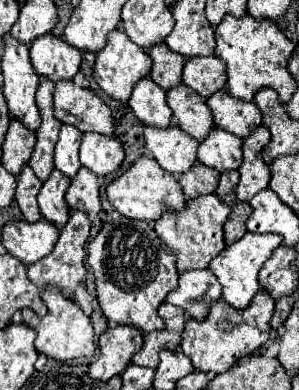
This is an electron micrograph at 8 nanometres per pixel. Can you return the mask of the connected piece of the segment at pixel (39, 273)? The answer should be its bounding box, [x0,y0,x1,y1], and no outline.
[29,209,91,301]

